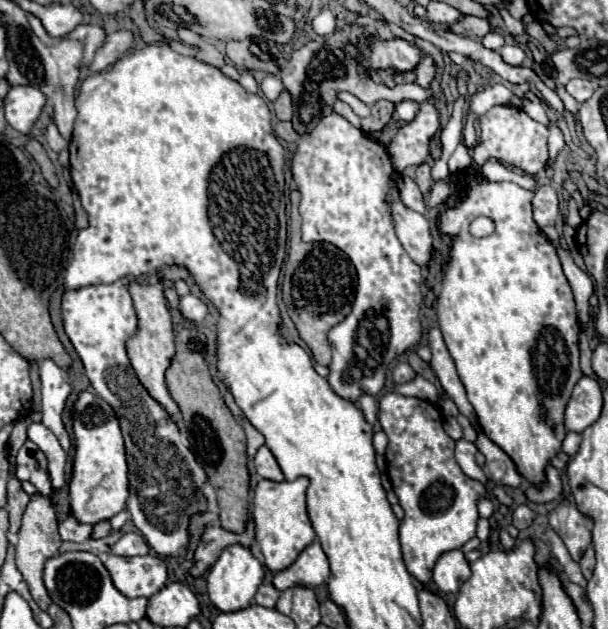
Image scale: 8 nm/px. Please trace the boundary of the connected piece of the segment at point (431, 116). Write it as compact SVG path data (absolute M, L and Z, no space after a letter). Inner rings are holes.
M421 103L417 117L411 123L403 125L397 131L393 143L387 147L397 173L401 173L409 165L421 165L427 159L429 153L425 151L429 147L429 139L439 131L439 127L441 123L437 103Z

